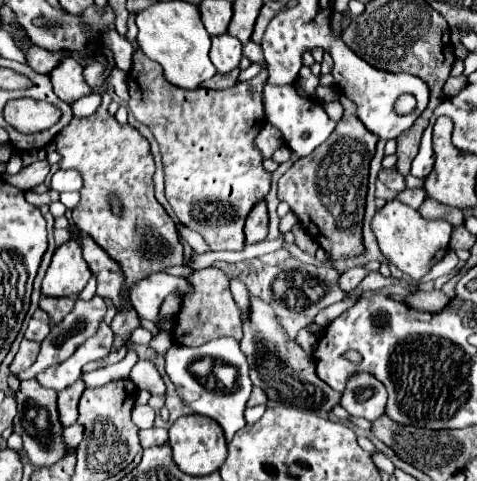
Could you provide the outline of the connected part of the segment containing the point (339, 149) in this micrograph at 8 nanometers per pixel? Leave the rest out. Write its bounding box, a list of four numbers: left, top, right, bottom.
[277,95,377,263]

